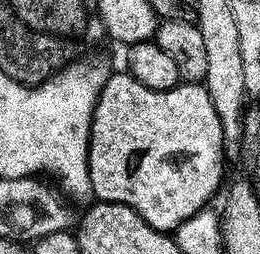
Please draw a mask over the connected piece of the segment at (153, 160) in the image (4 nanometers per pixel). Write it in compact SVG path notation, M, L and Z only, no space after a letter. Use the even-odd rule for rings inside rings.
M129 74L123 76L111 75L106 82L106 89L102 91L102 99L98 102L98 109L94 114L95 133L104 134L105 138L98 138L91 141L90 148L90 187L93 195L104 204L123 204L132 209L136 214L140 214L140 218L144 218L144 222L148 222L148 226L152 226L157 232L165 232L167 234L177 233L178 228L184 222L191 220L195 214L203 211L207 207L206 204L218 191L223 191L222 175L226 172L226 163L228 157L225 154L225 138L224 130L221 128L221 119L217 116L216 106L209 96L209 90L198 82L182 82L178 87L168 90L167 92L153 92L148 90Z

